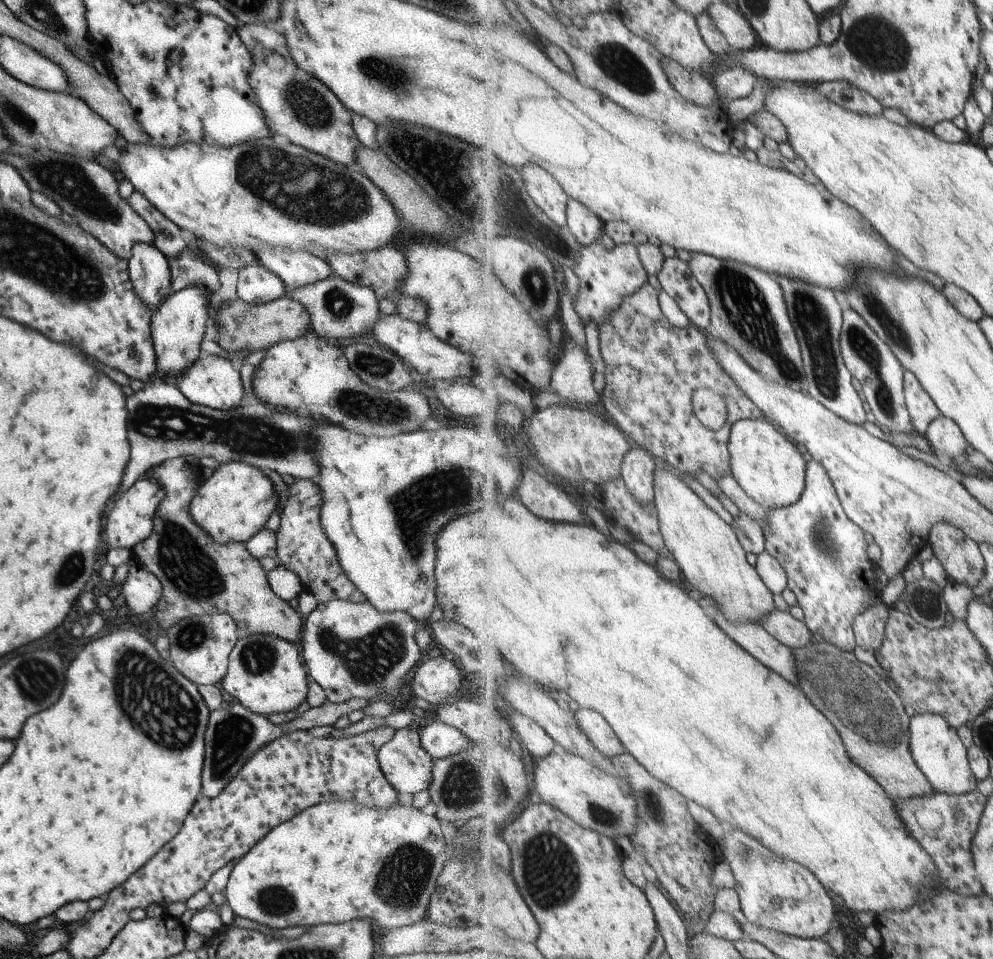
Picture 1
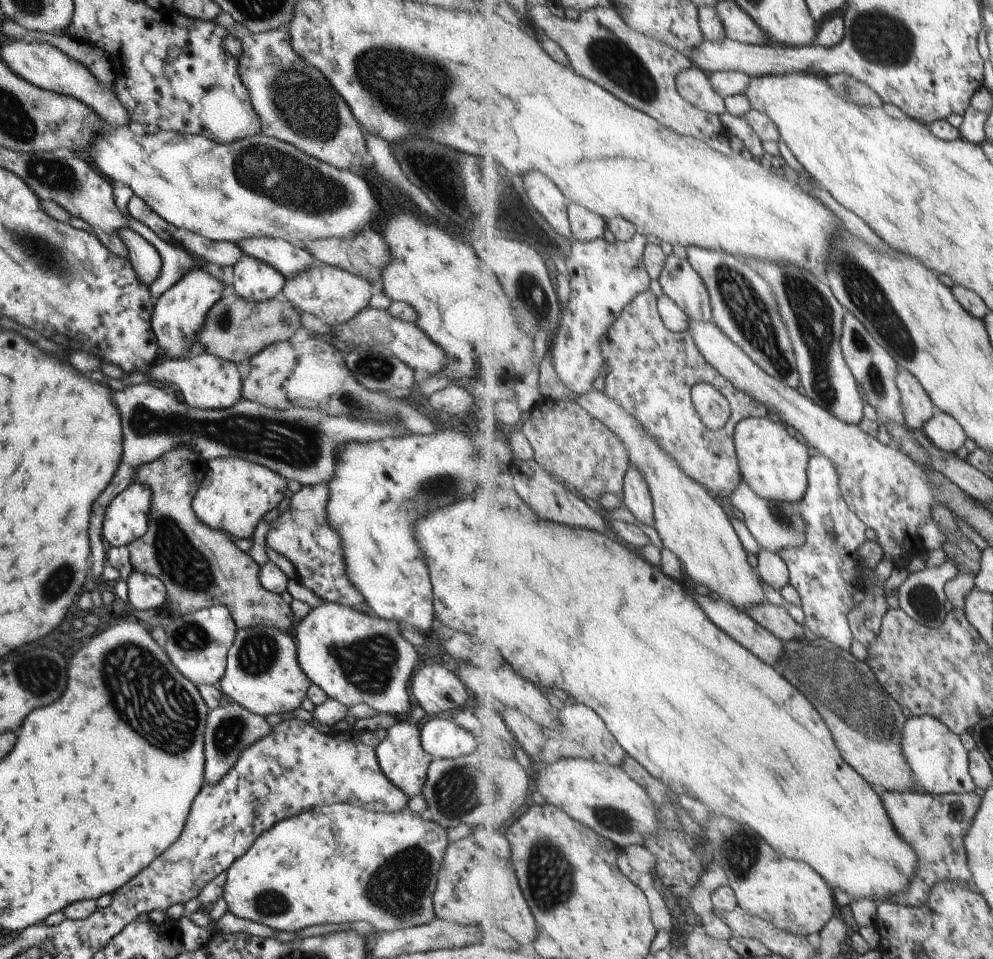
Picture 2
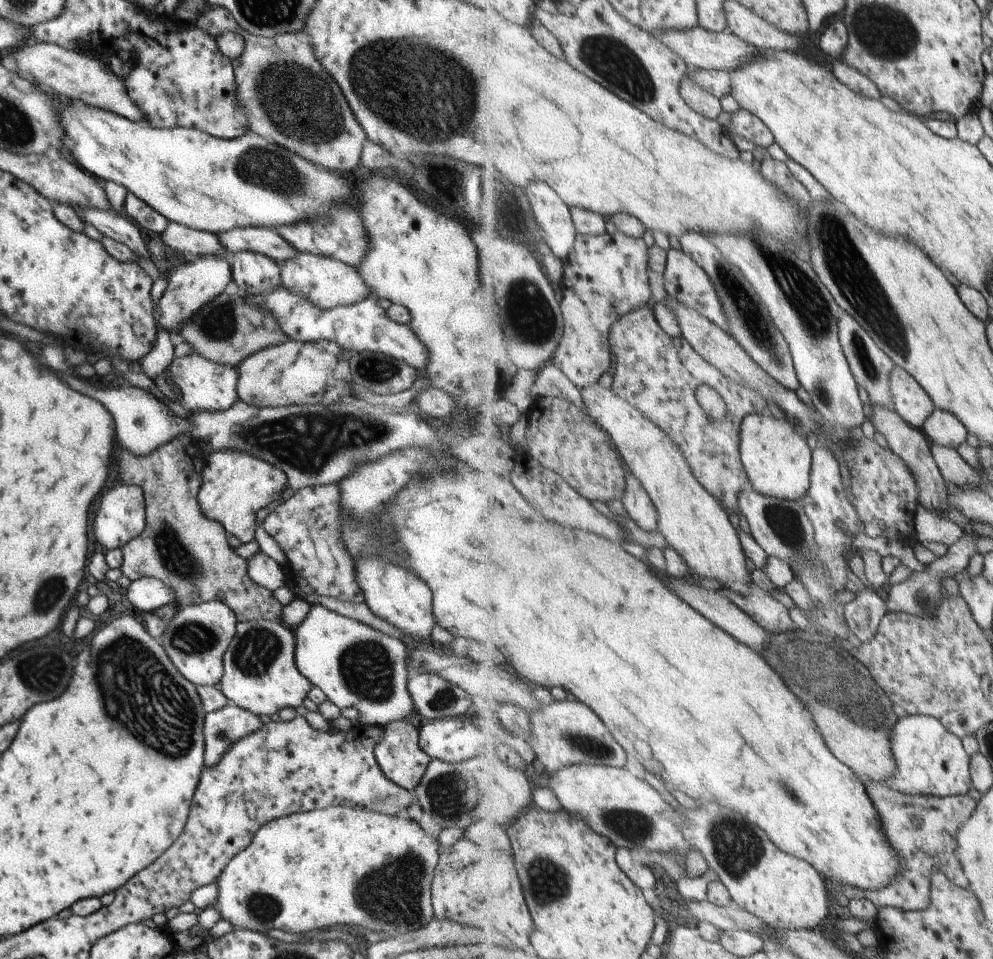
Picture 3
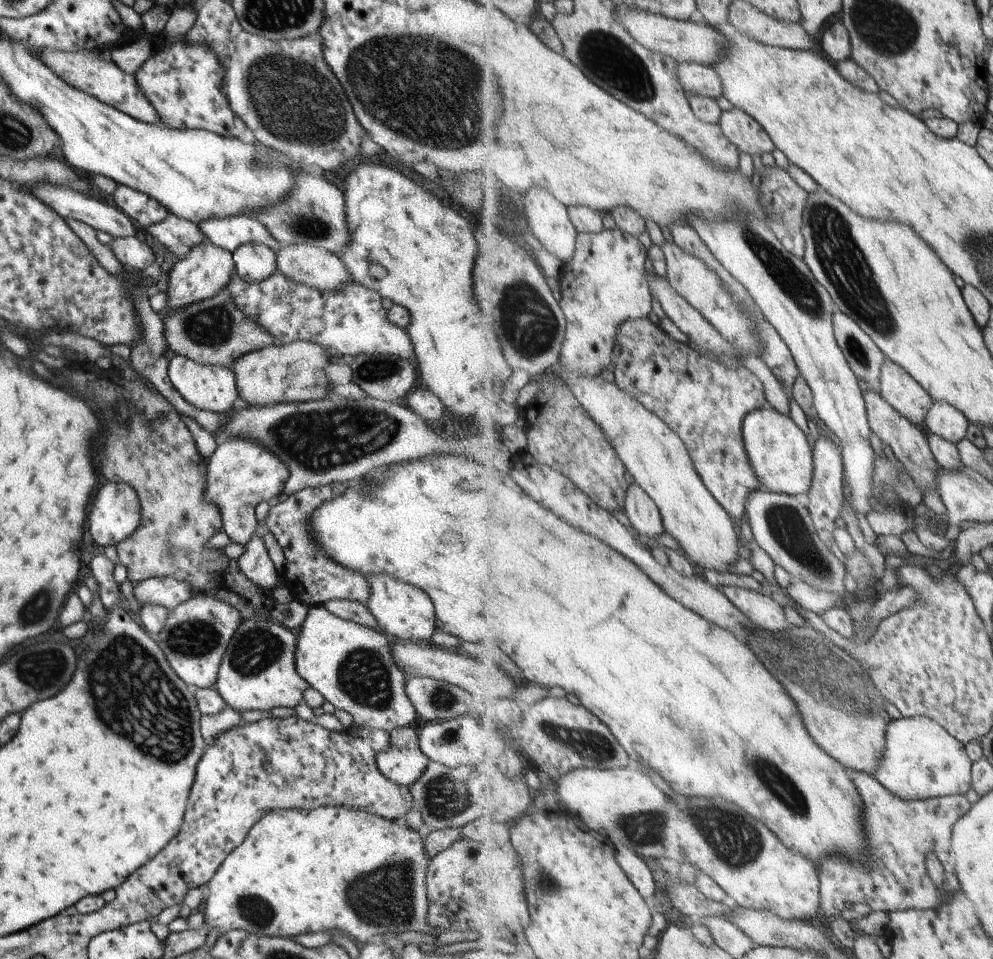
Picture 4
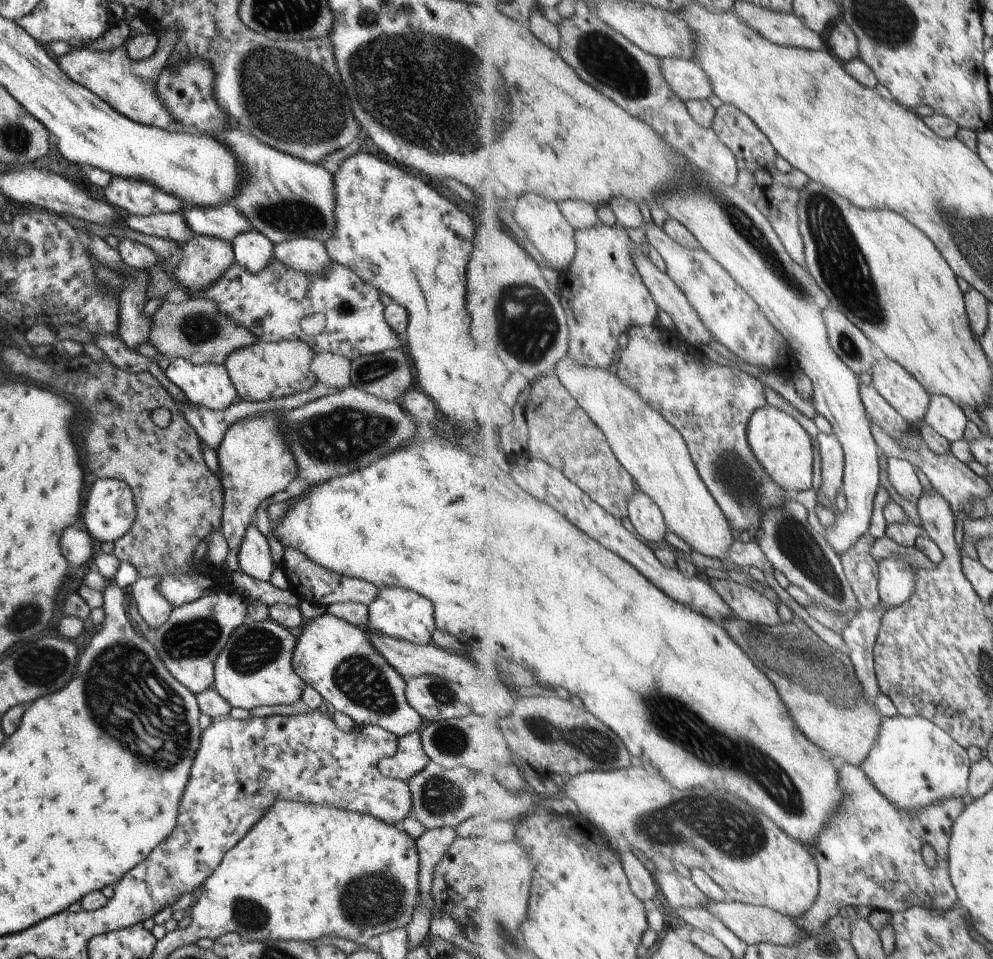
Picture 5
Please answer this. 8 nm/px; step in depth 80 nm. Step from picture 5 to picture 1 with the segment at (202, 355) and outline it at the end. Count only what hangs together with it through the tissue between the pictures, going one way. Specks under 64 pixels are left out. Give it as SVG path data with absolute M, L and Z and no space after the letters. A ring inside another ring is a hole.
M282 295L266 304L248 304L238 300L225 300L219 304L213 316L213 326L217 332L215 343L227 352L265 350L271 344L291 341L304 336L310 328L310 318L299 302L293 302Z

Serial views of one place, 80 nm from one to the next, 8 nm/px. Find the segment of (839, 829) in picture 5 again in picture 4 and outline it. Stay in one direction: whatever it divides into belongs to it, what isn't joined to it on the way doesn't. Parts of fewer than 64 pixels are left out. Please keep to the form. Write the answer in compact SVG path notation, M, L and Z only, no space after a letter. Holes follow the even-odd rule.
M852 772L852 779L854 783L857 785L858 791L861 793L863 797L864 807L866 808L864 814L864 823L866 824L866 831L868 832L868 841L872 846L872 854L870 857L874 858L874 862L871 865L865 865L864 863L855 863L854 861L849 861L846 857L842 855L834 855L833 857L828 857L821 868L819 869L821 888L822 888L822 903L820 908L820 920L824 916L837 916L843 912L843 907L845 904L857 904L857 903L865 903L872 906L872 910L882 910L886 913L890 911L898 910L909 910L909 909L934 909L938 907L938 904L946 899L947 892L954 894L955 891L958 891L962 888L960 885L960 880L955 872L955 860L953 860L952 848L953 848L953 836L954 836L954 826L961 820L971 809L973 804L967 800L967 796L965 795L957 795L957 796L948 796L948 797L935 797L932 799L923 799L923 800L914 800L908 801L894 795L888 788L885 788L883 784L881 784L873 775L868 775L864 772ZM931 854L936 854L939 857L939 860L942 862L943 868L947 872L947 884L943 887L939 887L934 883L934 880L930 877L930 872L928 871L927 859Z

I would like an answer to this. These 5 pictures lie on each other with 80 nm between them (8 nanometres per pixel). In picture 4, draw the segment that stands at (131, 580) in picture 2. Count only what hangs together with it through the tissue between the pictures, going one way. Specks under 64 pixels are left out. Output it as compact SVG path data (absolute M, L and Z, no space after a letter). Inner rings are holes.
M149 577L135 582L132 594L139 608L143 605L157 605L166 608L167 612L191 598L187 583L167 577Z

